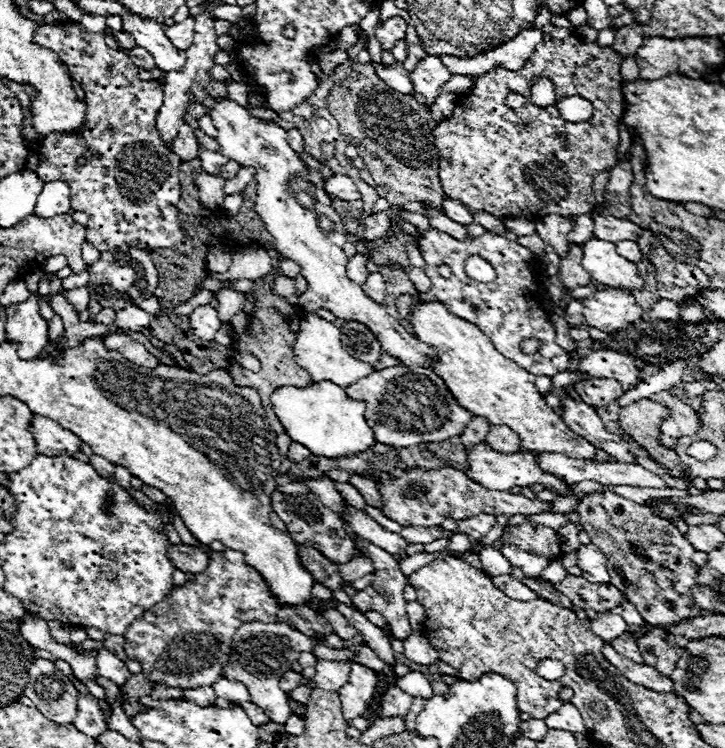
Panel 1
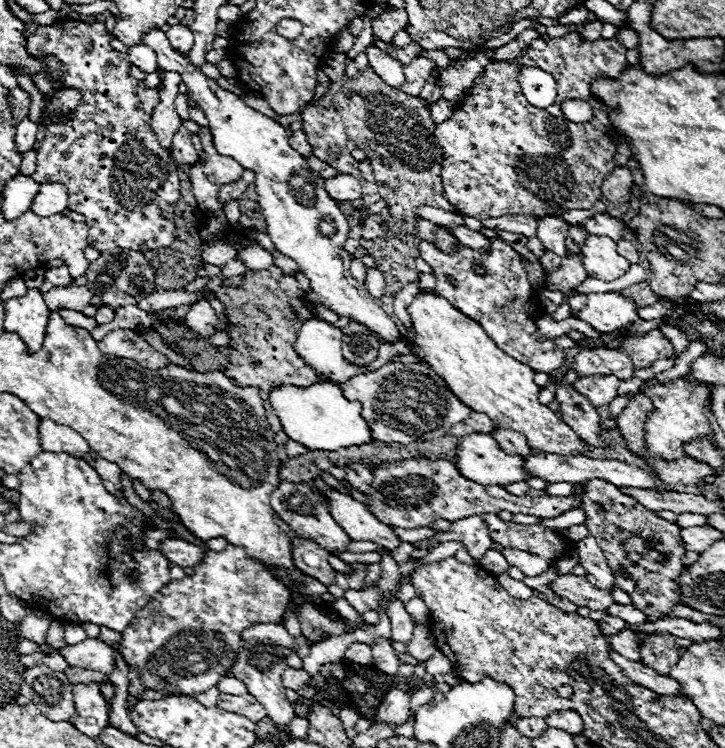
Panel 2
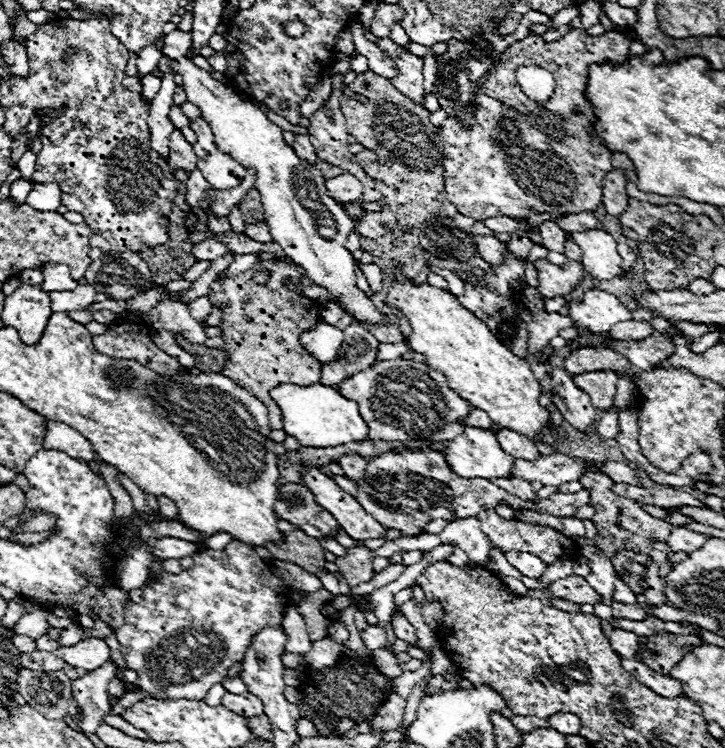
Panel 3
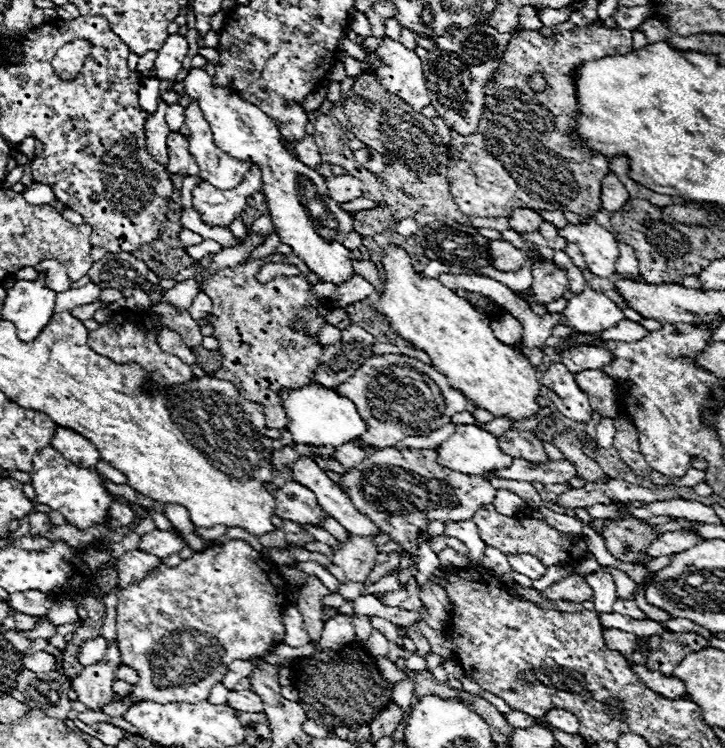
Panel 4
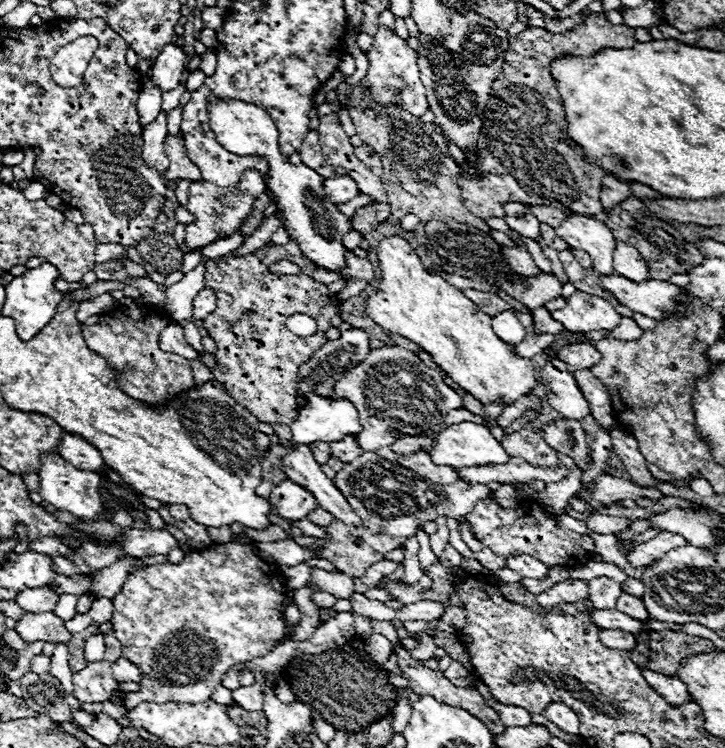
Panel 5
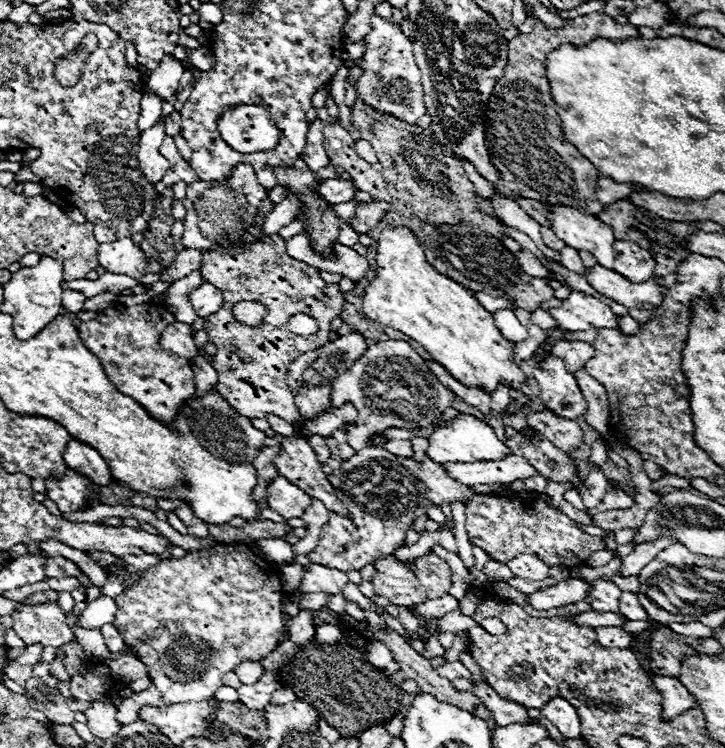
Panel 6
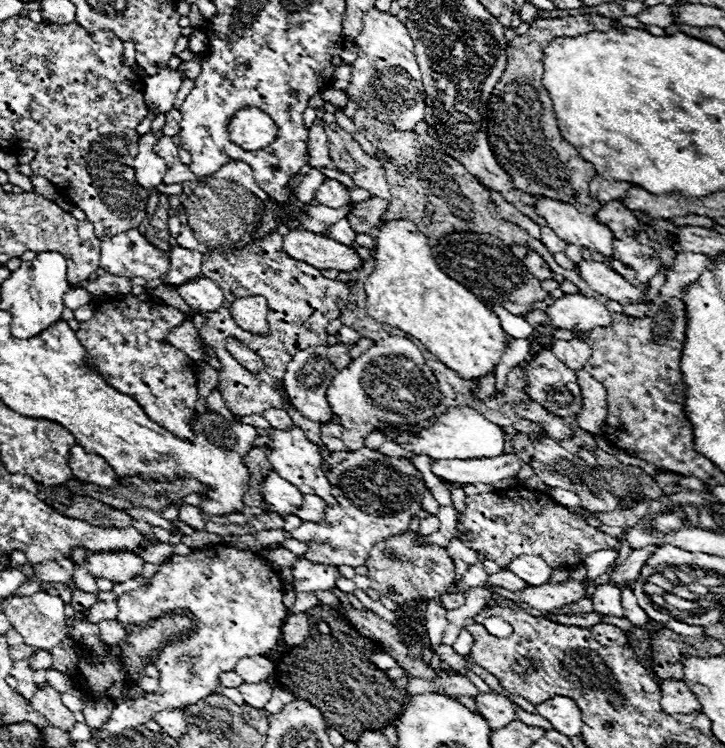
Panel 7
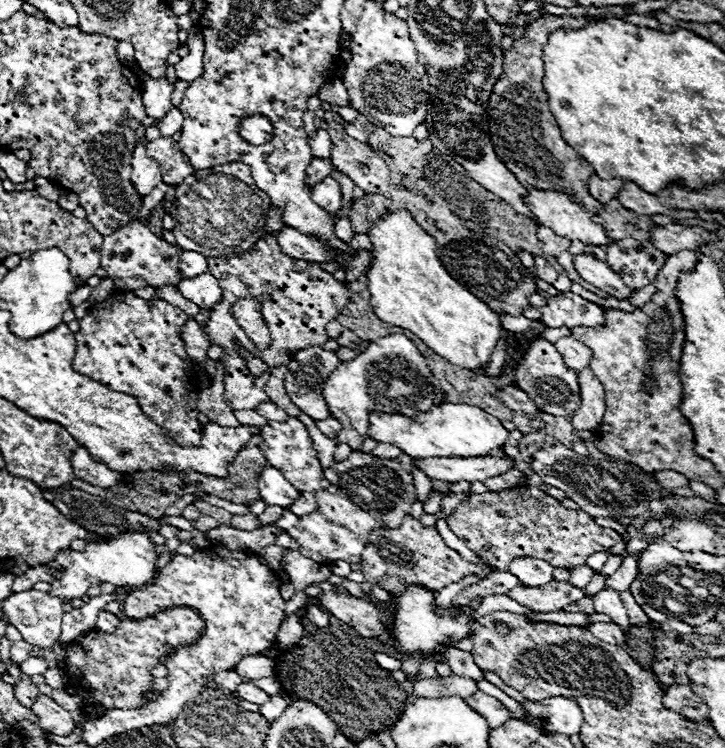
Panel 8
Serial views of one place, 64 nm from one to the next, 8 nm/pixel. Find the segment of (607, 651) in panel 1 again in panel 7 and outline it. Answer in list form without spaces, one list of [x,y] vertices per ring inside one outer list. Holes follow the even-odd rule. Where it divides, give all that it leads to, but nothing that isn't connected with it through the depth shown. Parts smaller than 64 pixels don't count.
[[[660,680],[662,690],[662,708],[668,714],[690,714],[700,712],[702,706],[696,698],[696,694],[690,692],[690,688],[682,680]]]

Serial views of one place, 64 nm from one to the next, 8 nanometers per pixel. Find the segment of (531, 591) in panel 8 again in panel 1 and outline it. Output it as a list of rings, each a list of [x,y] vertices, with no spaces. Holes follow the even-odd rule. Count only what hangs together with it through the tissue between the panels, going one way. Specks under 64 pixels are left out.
[[[572,574],[566,576],[560,584],[556,584],[556,590],[568,596],[576,608],[584,610],[590,608],[596,612],[608,612],[616,604],[624,602],[624,594],[612,584],[592,584],[582,576]]]

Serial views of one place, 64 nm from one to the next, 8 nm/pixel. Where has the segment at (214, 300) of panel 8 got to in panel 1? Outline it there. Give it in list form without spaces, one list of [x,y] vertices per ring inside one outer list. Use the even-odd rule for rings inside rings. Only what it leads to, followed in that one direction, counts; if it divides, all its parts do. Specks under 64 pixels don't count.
[[[200,306],[190,314],[190,328],[202,340],[214,340],[214,334],[220,326],[222,322],[212,306]]]

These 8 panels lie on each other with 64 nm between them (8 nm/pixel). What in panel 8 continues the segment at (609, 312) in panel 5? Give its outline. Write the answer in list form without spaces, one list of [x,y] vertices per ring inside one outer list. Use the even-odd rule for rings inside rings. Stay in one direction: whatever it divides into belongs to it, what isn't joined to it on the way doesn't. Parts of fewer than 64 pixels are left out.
[[[562,292],[560,296],[550,296],[548,304],[540,308],[542,322],[548,328],[574,328],[574,326],[602,326],[606,322],[604,308],[572,292]]]

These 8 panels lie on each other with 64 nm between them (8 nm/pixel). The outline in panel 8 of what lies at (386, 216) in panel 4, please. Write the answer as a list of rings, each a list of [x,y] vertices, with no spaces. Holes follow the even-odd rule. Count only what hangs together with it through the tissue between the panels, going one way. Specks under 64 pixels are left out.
[[[366,194],[364,198],[356,200],[348,212],[348,220],[352,222],[352,230],[356,234],[368,234],[372,222],[376,222],[384,212],[392,206],[392,200],[386,196]]]

